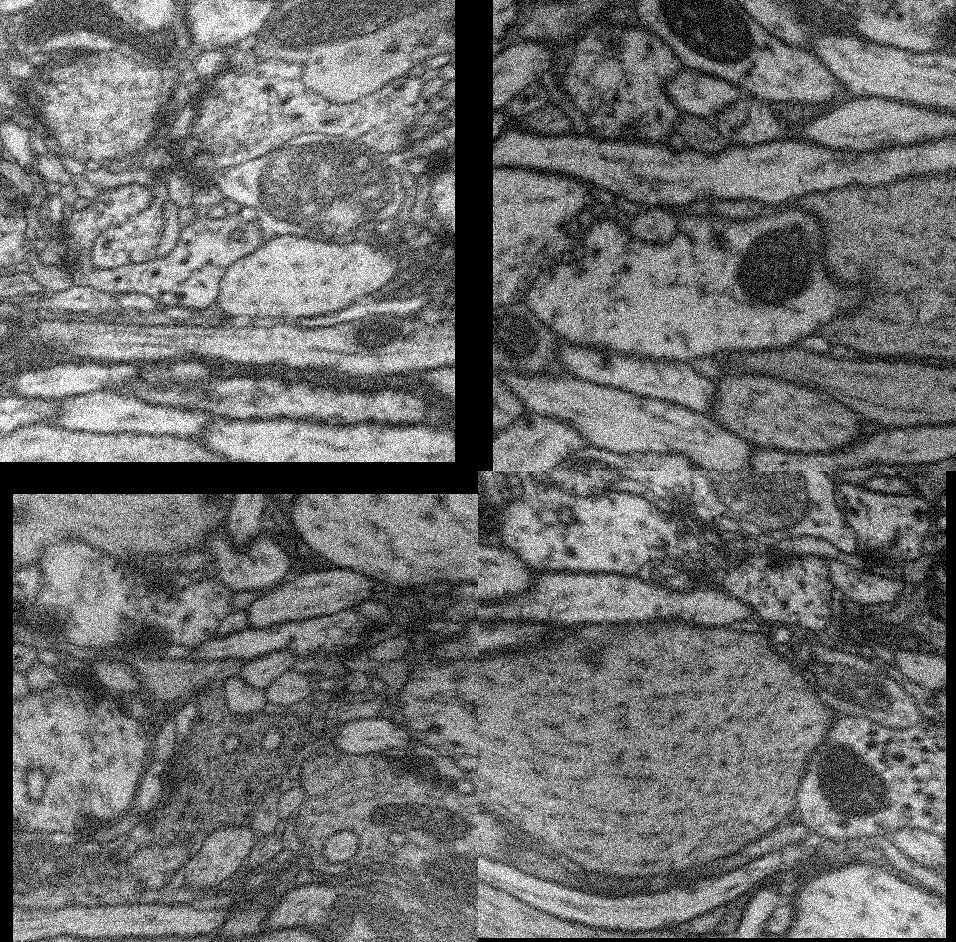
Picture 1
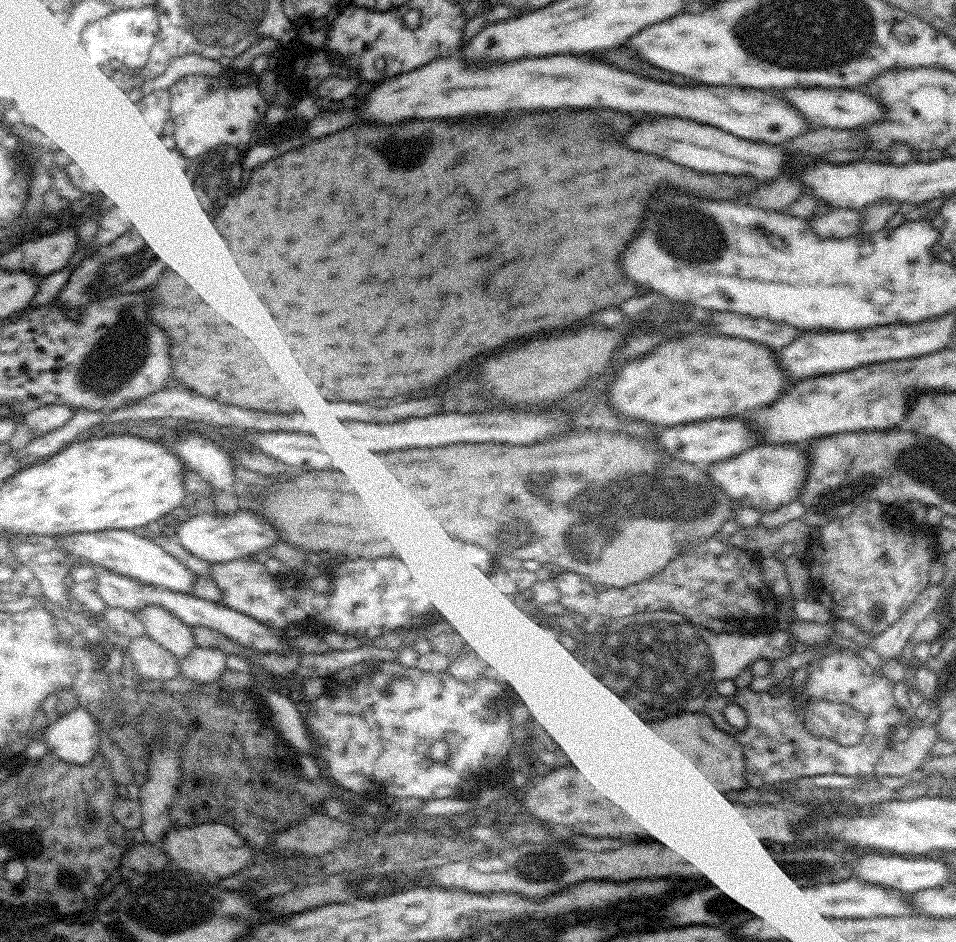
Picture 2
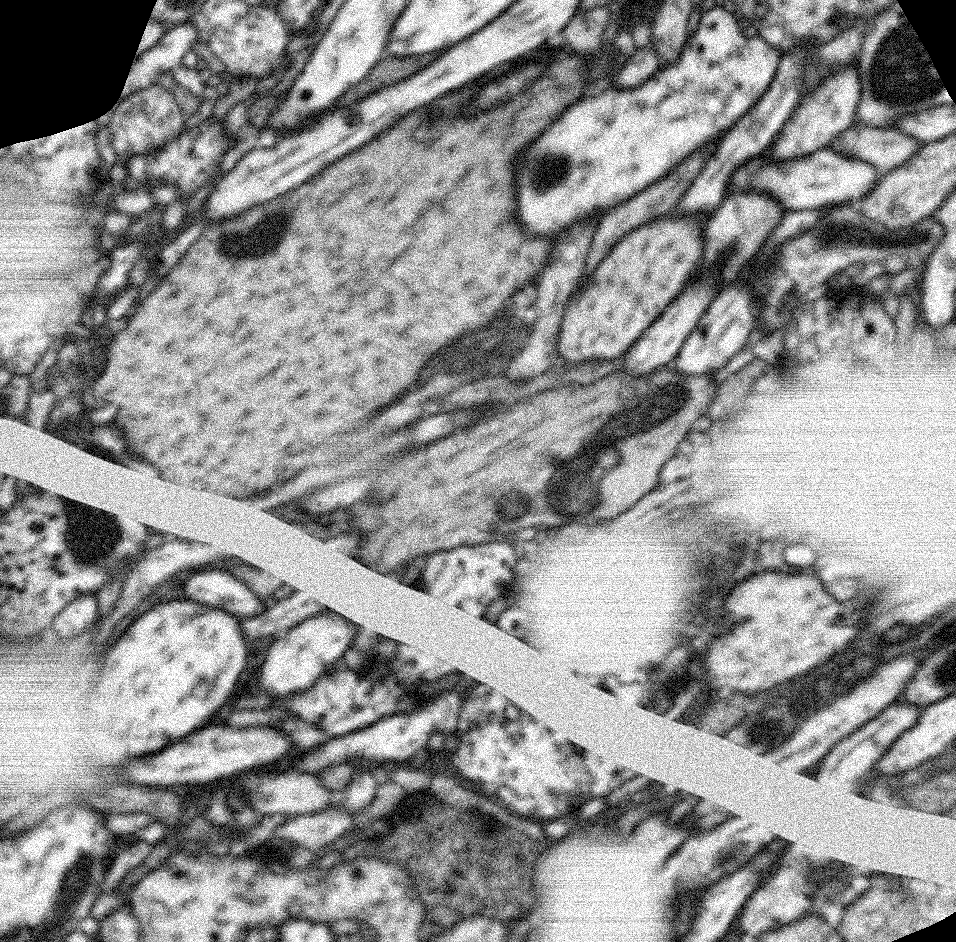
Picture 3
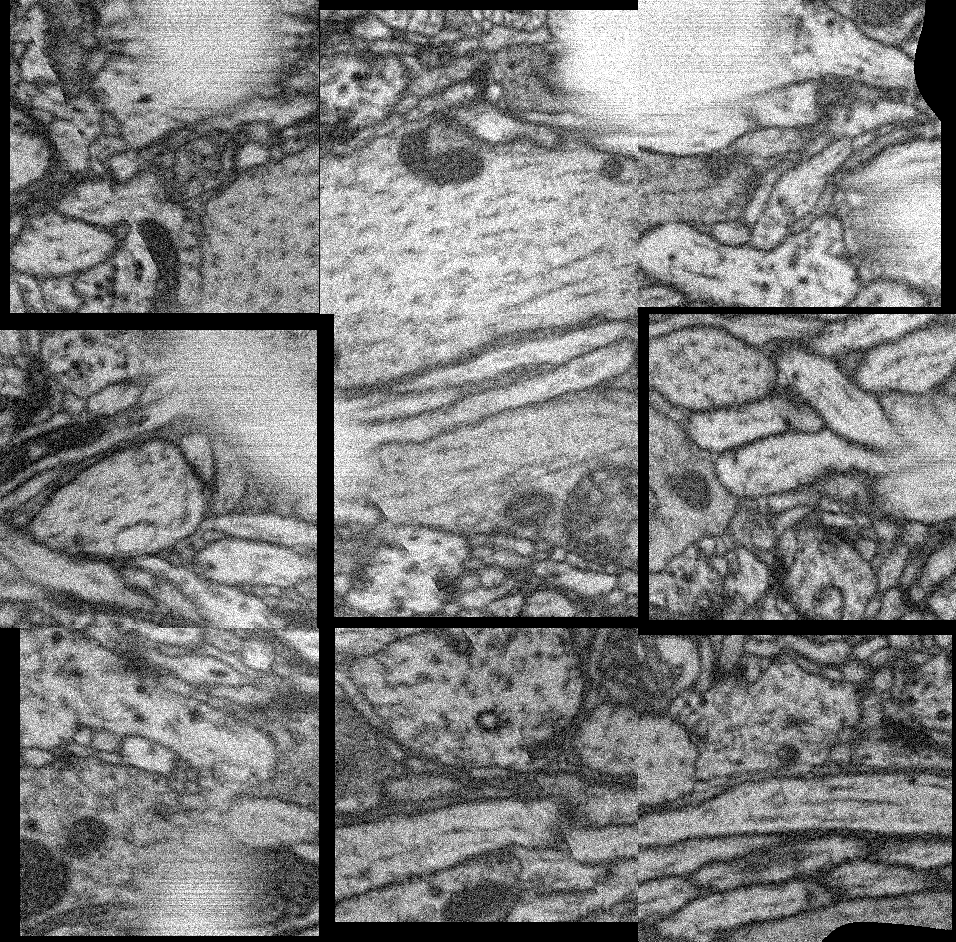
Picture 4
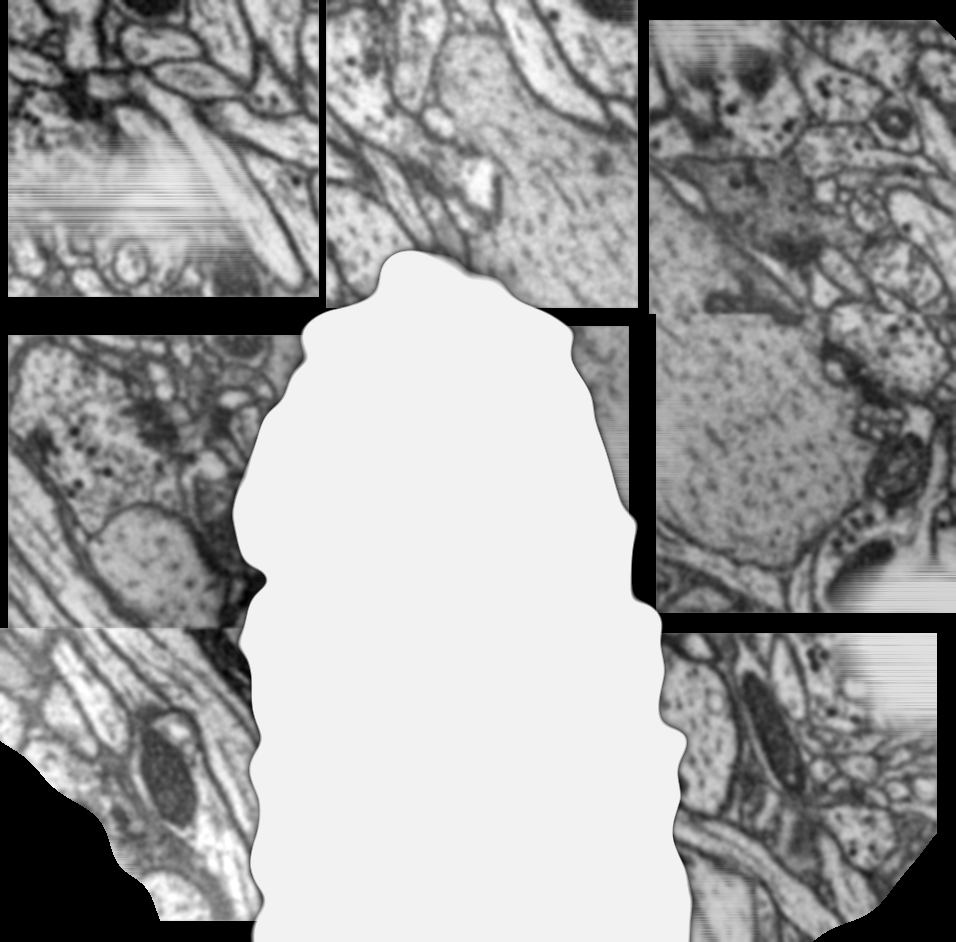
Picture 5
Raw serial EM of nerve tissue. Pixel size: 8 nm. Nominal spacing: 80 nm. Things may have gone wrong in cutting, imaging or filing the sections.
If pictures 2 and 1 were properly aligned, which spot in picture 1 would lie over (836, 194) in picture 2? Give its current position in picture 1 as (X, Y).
(671, 193)

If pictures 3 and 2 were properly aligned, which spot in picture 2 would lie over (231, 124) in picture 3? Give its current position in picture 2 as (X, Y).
(456, 23)

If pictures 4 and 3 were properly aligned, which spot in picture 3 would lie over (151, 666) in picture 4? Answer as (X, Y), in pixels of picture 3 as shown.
(282, 844)

